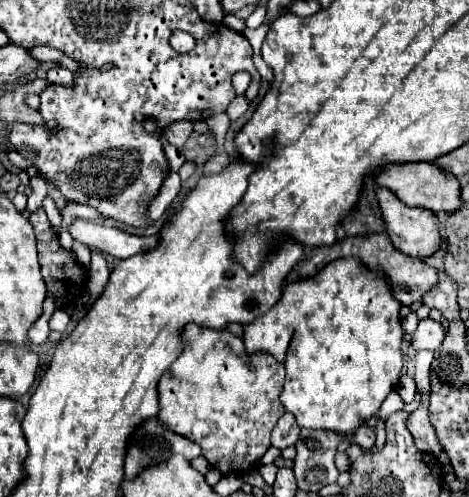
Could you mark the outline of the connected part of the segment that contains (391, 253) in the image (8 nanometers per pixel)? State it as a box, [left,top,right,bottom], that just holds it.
[295,234,439,306]

